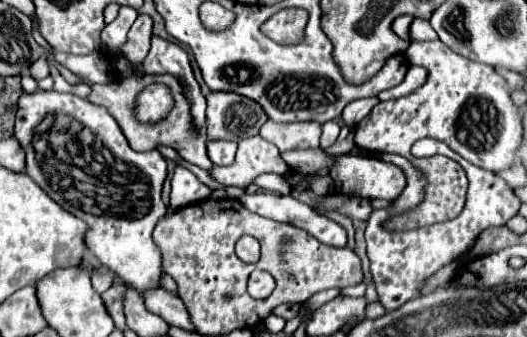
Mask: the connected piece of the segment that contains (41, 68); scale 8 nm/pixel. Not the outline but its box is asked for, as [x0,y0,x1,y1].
[30,56,50,82]

